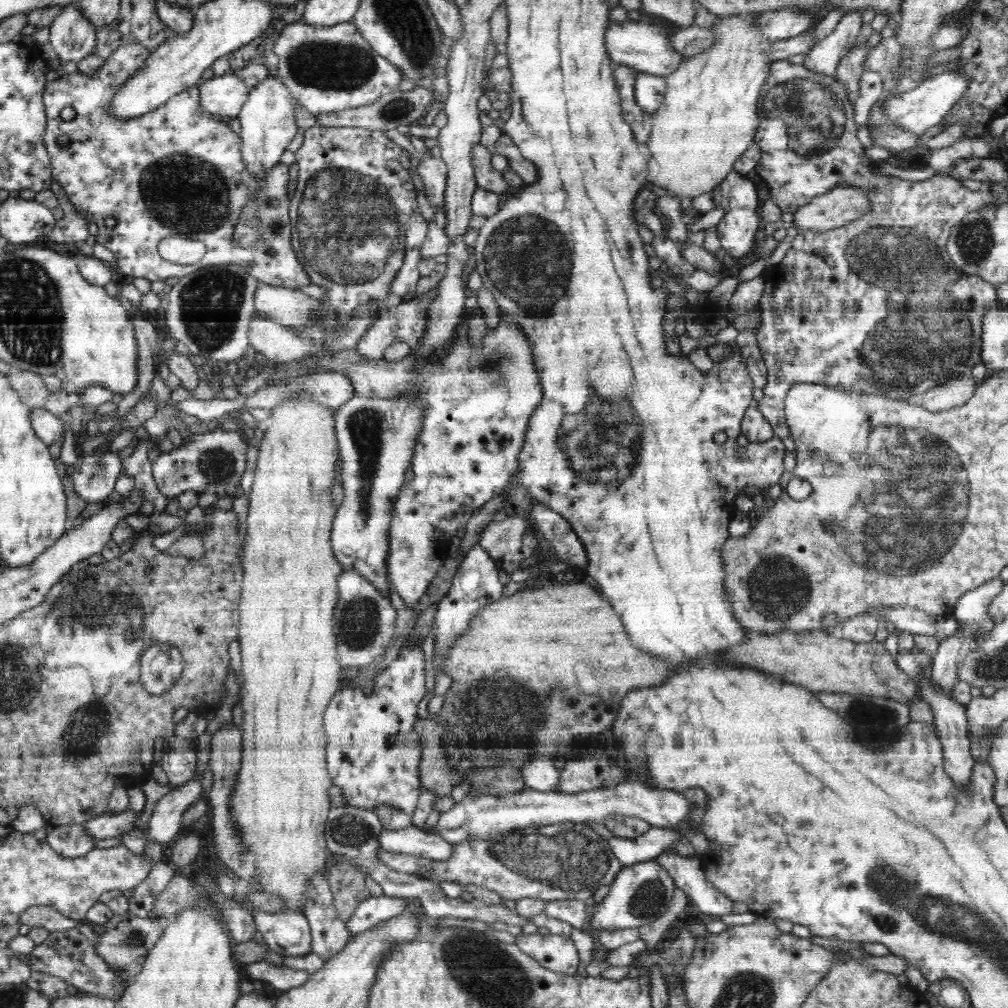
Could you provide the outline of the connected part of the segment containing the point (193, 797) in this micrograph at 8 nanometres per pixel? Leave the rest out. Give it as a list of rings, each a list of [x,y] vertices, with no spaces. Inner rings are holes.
[[[192,777],[158,800],[149,819],[146,844],[149,840],[160,844],[169,842],[181,833],[184,829],[181,824],[182,813],[205,793],[200,778]]]

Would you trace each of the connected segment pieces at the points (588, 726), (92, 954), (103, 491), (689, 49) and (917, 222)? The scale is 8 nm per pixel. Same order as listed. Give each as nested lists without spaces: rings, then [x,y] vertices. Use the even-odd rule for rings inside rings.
[[[577,580],[565,582],[555,587],[540,587],[540,590],[524,590],[523,593],[516,591],[513,595],[499,598],[496,602],[491,602],[490,605],[486,606],[470,622],[467,629],[459,637],[456,637],[455,645],[451,646],[450,654],[443,660],[444,664],[438,666],[436,661],[433,662],[436,674],[444,671],[444,674],[452,678],[452,682],[450,688],[444,694],[443,707],[437,712],[443,719],[446,719],[446,724],[441,726],[436,719],[420,719],[414,725],[416,734],[419,735],[422,754],[419,762],[421,786],[441,797],[450,795],[452,788],[459,782],[464,782],[464,780],[470,784],[471,788],[476,787],[485,795],[505,796],[510,793],[520,792],[526,788],[522,765],[530,756],[542,756],[544,754],[544,756],[549,757],[550,754],[564,754],[564,756],[572,754],[572,750],[578,748],[578,742],[584,740],[584,734],[598,734],[598,732],[603,732],[604,728],[608,728],[610,724],[613,724],[618,716],[618,708],[622,705],[623,698],[631,690],[662,684],[662,682],[667,681],[666,678],[676,674],[676,672],[672,672],[672,666],[676,666],[676,662],[672,664],[670,660],[660,660],[654,654],[648,654],[643,649],[636,648],[630,642],[630,639],[626,638],[627,630],[623,625],[623,619],[620,618],[619,614],[615,613],[615,610],[612,610],[612,607],[605,596],[600,596],[598,592],[594,592],[594,588],[590,587],[590,585]],[[450,732],[456,736],[457,747],[462,745],[462,739],[466,736],[466,732],[470,734],[470,740],[474,744],[474,748],[468,748],[465,752],[466,758],[463,765],[452,767],[448,764],[449,756],[444,753],[444,749],[445,740]],[[516,758],[522,760],[519,765],[514,762]]]
[[[83,922],[77,928],[68,931],[55,931],[47,940],[37,945],[30,954],[30,966],[32,970],[44,972],[56,976],[75,986],[80,994],[94,994],[100,998],[119,999],[130,980],[124,981],[118,971],[114,971],[104,957],[96,953],[99,942],[99,934],[92,928],[89,922]]]
[[[131,450],[112,454],[92,454],[78,460],[71,474],[75,493],[86,502],[106,500],[114,490],[116,479],[122,475],[122,464]]]
[[[696,24],[676,32],[670,40],[672,47],[684,58],[692,58],[702,51],[708,51],[714,42],[712,29],[701,28]]]
[[[780,60],[780,61],[772,61],[771,62],[771,72],[768,75],[767,81],[763,84],[762,88],[762,96],[759,98],[758,102],[758,112],[760,113],[760,116],[762,117],[762,124],[760,124],[759,129],[757,130],[757,133],[755,134],[755,143],[761,148],[762,154],[761,158],[758,161],[758,164],[756,165],[756,172],[764,180],[766,180],[766,184],[768,184],[768,187],[770,187],[770,198],[774,199],[776,201],[776,204],[782,209],[783,211],[797,211],[801,206],[807,205],[810,201],[814,200],[816,197],[823,197],[824,194],[828,194],[832,192],[832,188],[836,189],[836,186],[838,186],[838,182],[842,182],[842,184],[848,184],[848,187],[841,187],[841,188],[853,188],[856,190],[865,190],[865,194],[868,194],[868,202],[869,202],[869,208],[868,208],[868,214],[861,215],[860,218],[856,218],[854,222],[850,222],[848,224],[844,224],[844,226],[837,226],[836,228],[832,228],[830,230],[824,230],[823,233],[816,233],[816,232],[805,232],[803,234],[798,234],[796,236],[795,240],[792,241],[790,244],[790,248],[788,248],[785,257],[783,258],[782,262],[778,265],[778,279],[775,282],[765,282],[765,290],[764,294],[762,294],[762,298],[759,303],[760,311],[762,311],[762,322],[760,322],[760,328],[758,328],[756,335],[757,335],[757,343],[760,347],[760,352],[762,353],[766,368],[767,368],[767,383],[766,386],[764,386],[764,390],[759,393],[759,395],[762,396],[762,400],[760,402],[757,402],[758,408],[760,409],[760,413],[766,418],[766,421],[772,426],[773,434],[775,437],[778,437],[780,439],[786,439],[790,437],[790,429],[788,429],[788,425],[786,425],[786,414],[785,414],[785,408],[784,403],[786,396],[788,395],[788,391],[792,389],[792,386],[794,386],[794,383],[797,382],[813,382],[816,384],[822,384],[824,386],[834,386],[835,388],[840,388],[844,391],[852,391],[853,394],[880,394],[882,398],[888,398],[889,400],[900,400],[901,402],[908,402],[912,403],[912,400],[909,401],[909,399],[913,400],[920,400],[922,398],[922,395],[927,394],[928,391],[930,391],[932,388],[936,386],[942,386],[946,381],[952,380],[954,377],[961,376],[961,374],[968,374],[968,368],[974,364],[974,360],[978,358],[978,354],[980,354],[981,351],[981,316],[987,312],[989,309],[989,306],[991,305],[991,302],[997,298],[997,290],[994,285],[988,284],[988,281],[984,281],[984,278],[976,275],[976,274],[969,274],[965,275],[964,273],[960,272],[957,268],[954,262],[952,262],[952,259],[949,257],[949,254],[947,253],[947,242],[950,236],[950,232],[953,228],[953,226],[958,225],[958,222],[966,216],[966,214],[970,214],[970,212],[976,212],[976,210],[980,210],[980,208],[984,208],[984,206],[988,206],[988,204],[992,204],[994,202],[994,197],[992,193],[985,189],[979,189],[976,190],[976,192],[972,192],[972,190],[968,190],[966,186],[963,186],[959,179],[956,179],[955,177],[948,176],[940,176],[940,175],[934,175],[930,179],[925,179],[922,181],[910,181],[910,180],[902,180],[899,177],[894,177],[891,175],[888,176],[882,176],[882,174],[870,174],[870,165],[876,165],[877,162],[869,162],[864,158],[864,150],[865,148],[862,148],[862,144],[858,142],[858,135],[861,135],[860,126],[856,125],[855,118],[855,110],[853,107],[853,102],[850,101],[850,97],[848,97],[848,93],[846,93],[846,89],[844,89],[844,85],[840,83],[840,80],[836,79],[836,76],[826,76],[822,75],[818,72],[812,72],[812,70],[808,70],[808,68],[804,67],[804,64],[798,65],[788,62],[788,60]]]

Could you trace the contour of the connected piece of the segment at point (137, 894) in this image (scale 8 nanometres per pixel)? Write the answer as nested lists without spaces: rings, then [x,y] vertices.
[[[162,860],[153,863],[152,871],[144,883],[138,884],[134,889],[123,891],[123,896],[129,903],[129,912],[140,918],[153,917],[157,897],[176,874],[177,871],[172,870],[168,863]]]

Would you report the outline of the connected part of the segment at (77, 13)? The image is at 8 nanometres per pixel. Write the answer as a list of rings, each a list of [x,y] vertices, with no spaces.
[[[78,1],[63,7],[49,26],[49,42],[58,58],[80,63],[96,50],[96,25],[82,13]]]

